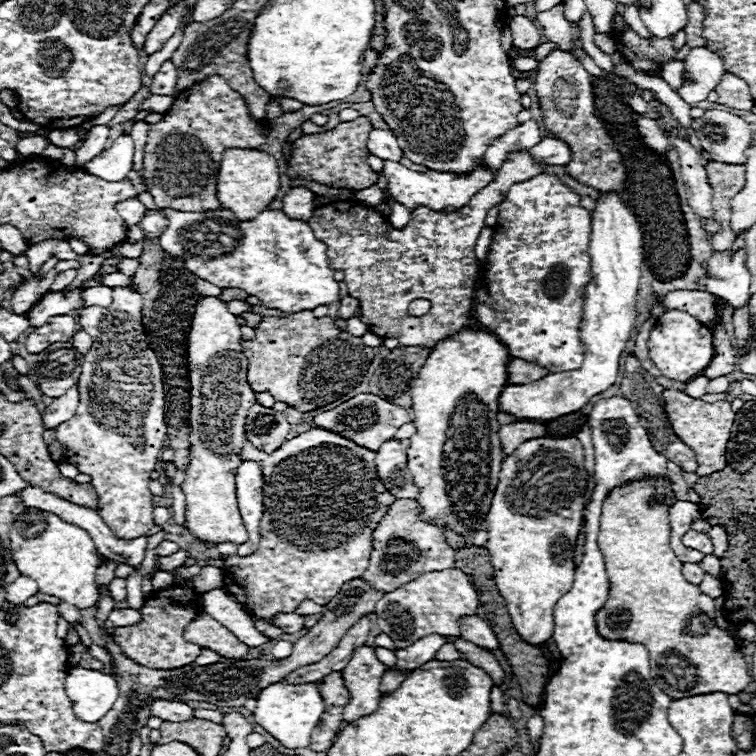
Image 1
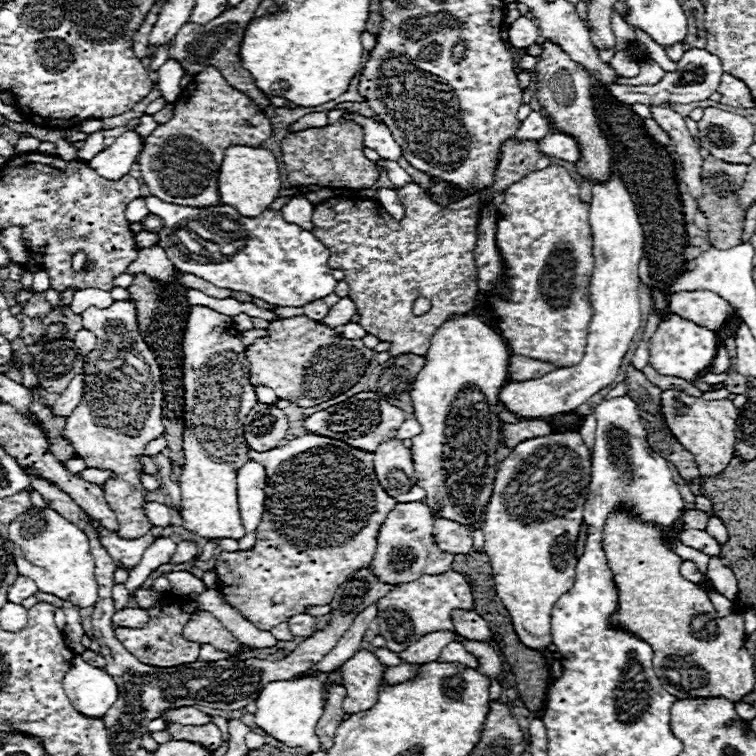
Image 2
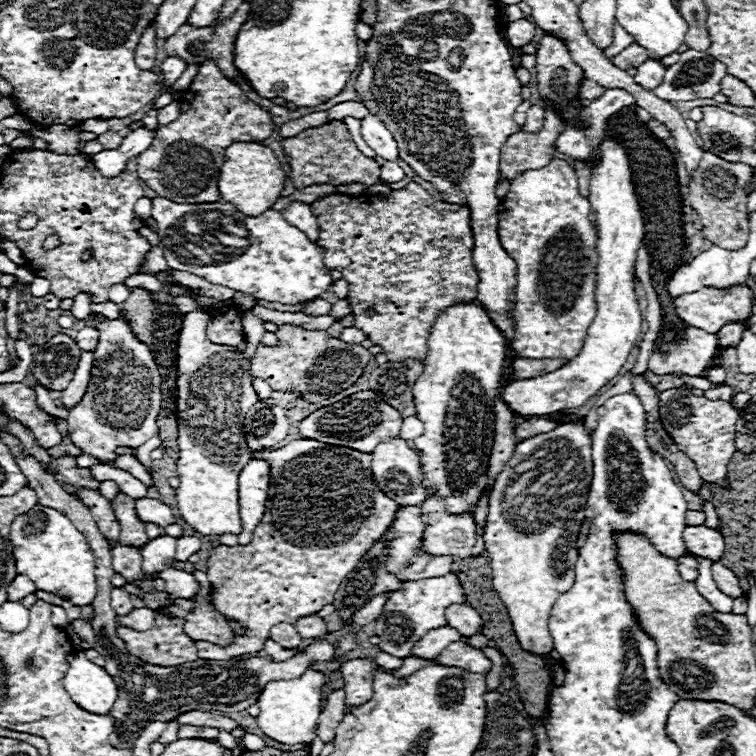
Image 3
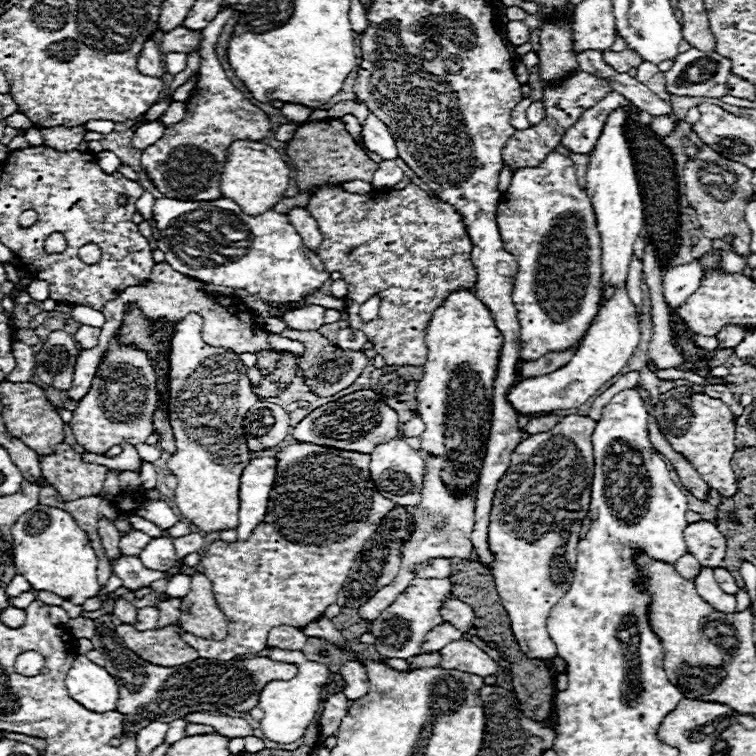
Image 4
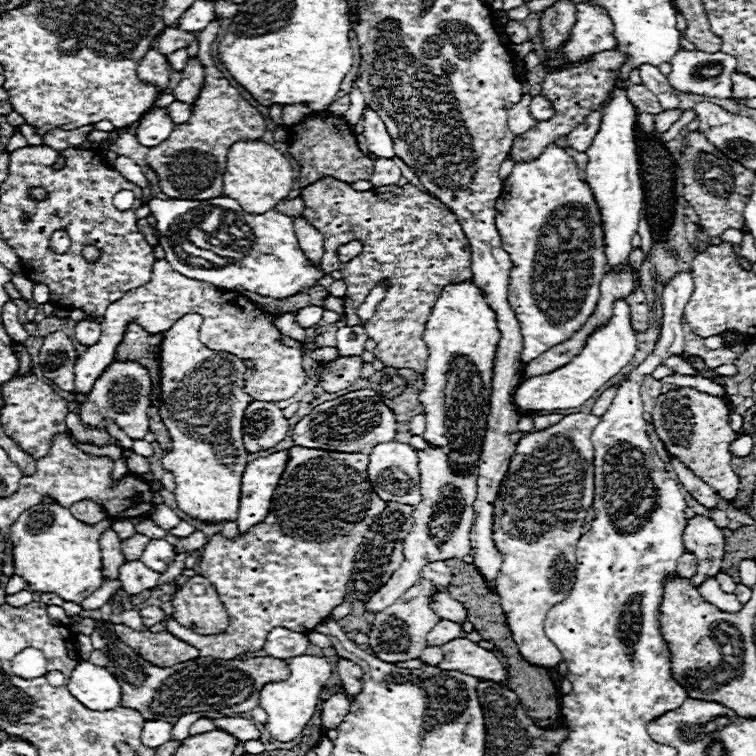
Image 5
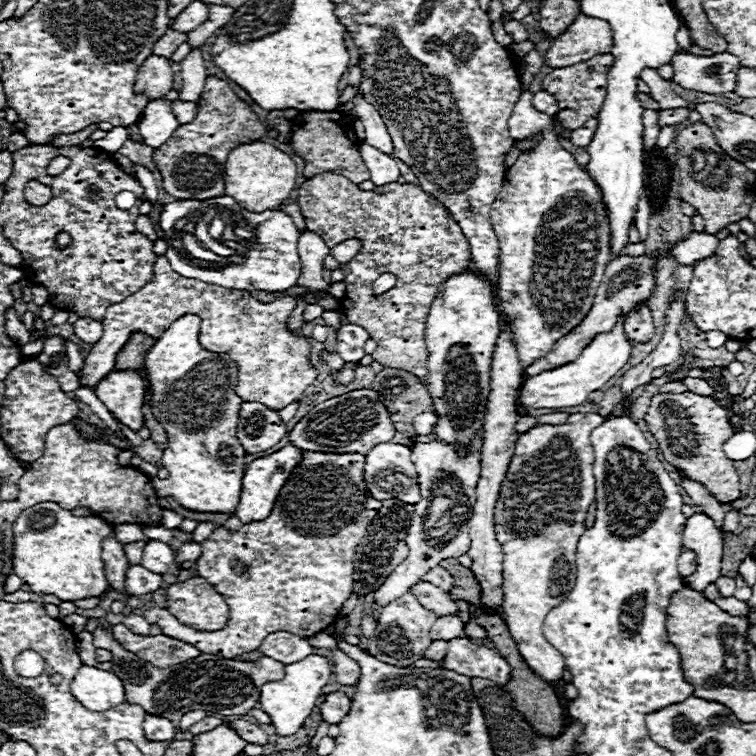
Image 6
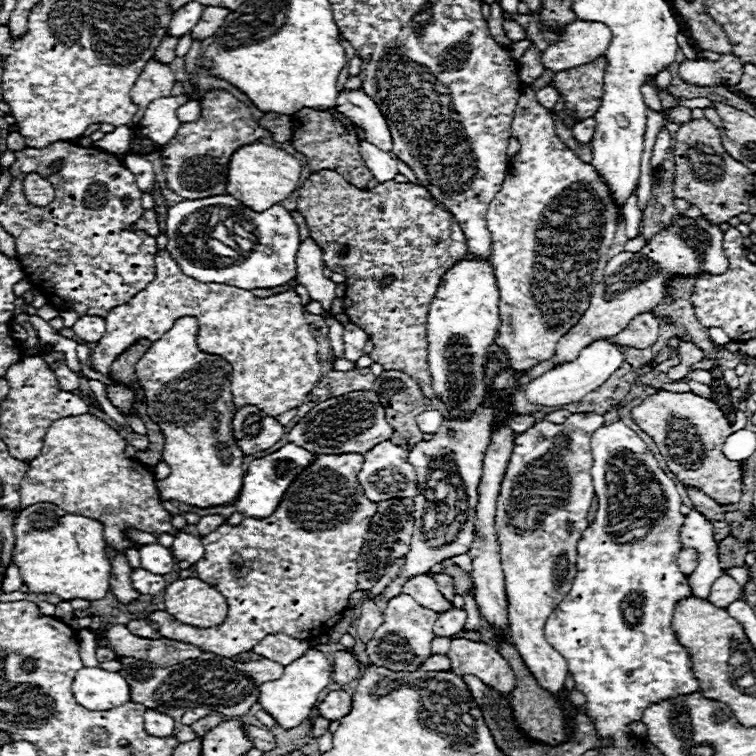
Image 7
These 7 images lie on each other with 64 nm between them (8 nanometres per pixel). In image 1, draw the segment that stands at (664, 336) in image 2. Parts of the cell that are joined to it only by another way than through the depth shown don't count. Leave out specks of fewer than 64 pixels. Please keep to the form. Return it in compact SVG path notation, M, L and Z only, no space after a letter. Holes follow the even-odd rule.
M668 310L664 312L658 320L656 326L650 330L650 338L648 338L648 350L650 350L650 358L656 364L656 368L672 378L672 380L680 380L680 382L688 382L690 378L694 378L696 374L700 374L714 358L714 344L712 344L712 330L706 328L704 324L700 324L694 316L690 316L688 312L682 310Z

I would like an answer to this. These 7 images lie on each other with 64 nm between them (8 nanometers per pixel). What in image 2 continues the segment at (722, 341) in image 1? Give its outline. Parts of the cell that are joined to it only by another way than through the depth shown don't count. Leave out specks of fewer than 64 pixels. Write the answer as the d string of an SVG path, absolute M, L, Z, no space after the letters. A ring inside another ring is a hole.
M718 342L718 350L716 350L716 358L714 358L714 362L710 364L710 368L708 368L708 372L728 372L732 368L732 364L730 364L730 354L728 354L728 350L726 350L726 344L724 342Z

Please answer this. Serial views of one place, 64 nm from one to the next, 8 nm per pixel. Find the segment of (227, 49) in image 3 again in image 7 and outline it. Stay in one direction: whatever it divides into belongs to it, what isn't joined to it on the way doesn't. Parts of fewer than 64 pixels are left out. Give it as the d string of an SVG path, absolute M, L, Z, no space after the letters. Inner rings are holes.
M164 36L164 40L156 46L156 52L154 52L154 58L156 60L160 60L162 64L170 64L174 58L176 58L176 52L174 52L174 48L176 48L176 44L178 44L178 36Z

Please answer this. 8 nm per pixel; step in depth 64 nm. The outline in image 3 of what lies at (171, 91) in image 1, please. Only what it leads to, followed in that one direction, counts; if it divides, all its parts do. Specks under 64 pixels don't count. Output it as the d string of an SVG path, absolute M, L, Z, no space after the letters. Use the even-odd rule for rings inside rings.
M168 56L160 66L160 76L162 76L162 82L164 82L164 90L170 90L170 86L182 76L184 70L186 70L186 64L180 58Z

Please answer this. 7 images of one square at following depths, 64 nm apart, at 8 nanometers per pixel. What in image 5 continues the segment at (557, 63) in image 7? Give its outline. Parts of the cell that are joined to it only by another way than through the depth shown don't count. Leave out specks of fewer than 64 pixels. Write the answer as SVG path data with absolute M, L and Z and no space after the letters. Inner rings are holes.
M580 2L576 6L576 24L572 28L572 36L564 44L562 54L576 62L584 56L612 50L614 46L614 24L608 12L602 6Z

